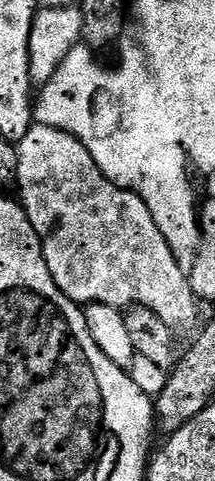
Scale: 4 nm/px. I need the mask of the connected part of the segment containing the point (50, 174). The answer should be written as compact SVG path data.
M33 123L32 129L26 134L26 138L18 141L16 153L18 154L16 184L18 189L20 188L20 196L18 195L19 203L24 205L25 214L30 218L34 230L40 235L40 245L44 251L46 266L50 266L50 274L54 278L54 282L75 304L81 306L105 304L121 310L128 310L133 306L137 309L148 308L154 314L158 314L158 318L162 318L162 322L166 322L166 326L173 330L188 328L195 322L198 298L192 292L189 277L186 275L181 261L176 259L172 248L166 242L162 230L158 230L158 226L154 222L146 202L142 202L142 198L138 198L138 194L134 194L129 188L120 188L117 184L105 178L102 170L98 170L98 162L94 162L94 158L90 158L90 150L86 150L86 146L82 146L82 142L78 142L78 138L74 138L62 130L54 130L50 126Z

